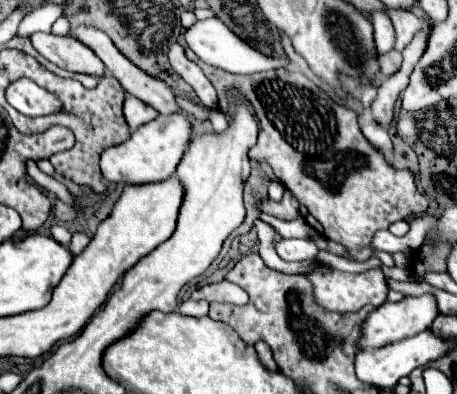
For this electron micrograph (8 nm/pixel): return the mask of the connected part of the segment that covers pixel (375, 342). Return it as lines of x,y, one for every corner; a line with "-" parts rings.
432,295
404,297
398,303
382,303
362,323
362,335
356,341
356,347
358,347
358,351
366,351
366,349
386,347
390,343
396,343
396,341
414,337
420,331
426,331
432,325
432,321
434,321
436,315
438,315
438,309
436,309
436,299
432,299

